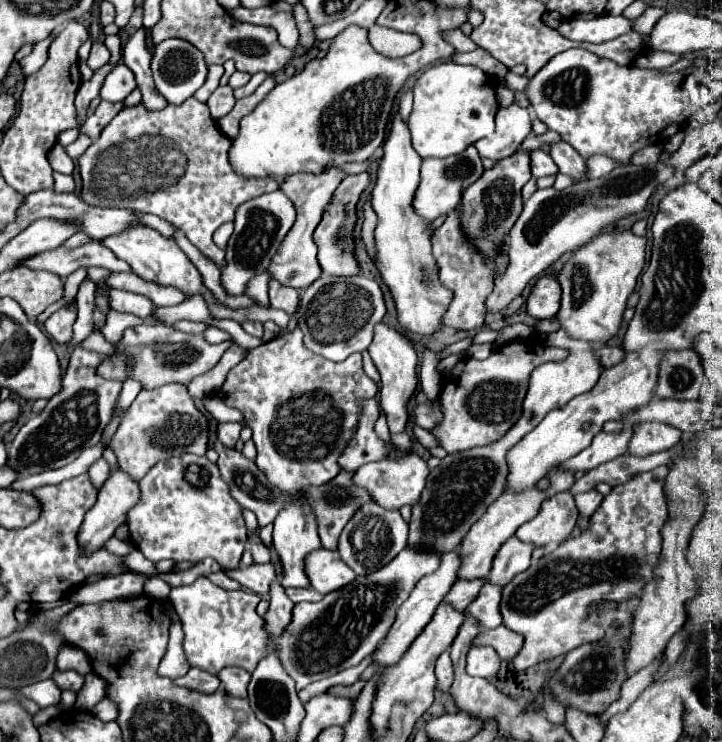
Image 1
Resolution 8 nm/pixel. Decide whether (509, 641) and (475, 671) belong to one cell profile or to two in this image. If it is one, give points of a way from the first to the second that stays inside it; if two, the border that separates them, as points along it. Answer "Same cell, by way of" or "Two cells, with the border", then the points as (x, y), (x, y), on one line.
Two cells, with the border (472, 645), (480, 645), (481, 647), (491, 647), (498, 654), (498, 657), (500, 657), (502, 661)

